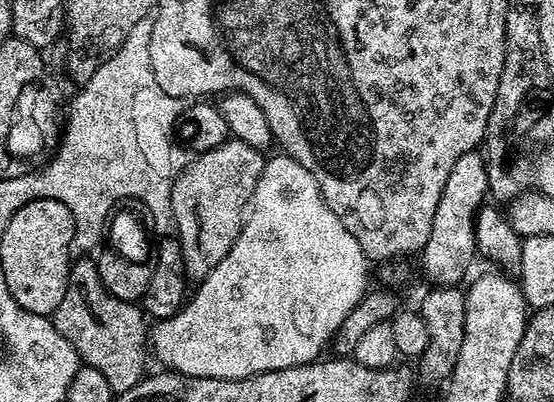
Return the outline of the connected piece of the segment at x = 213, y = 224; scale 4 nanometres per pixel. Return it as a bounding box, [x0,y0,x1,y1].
[170,137,264,283]

